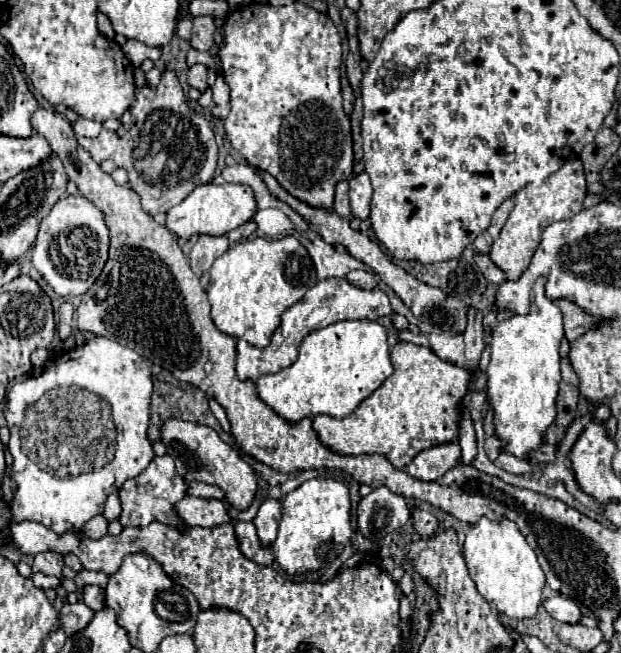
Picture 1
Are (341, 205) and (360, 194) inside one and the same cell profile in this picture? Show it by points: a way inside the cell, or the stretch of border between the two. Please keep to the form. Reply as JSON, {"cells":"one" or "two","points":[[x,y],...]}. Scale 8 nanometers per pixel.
{"cells":"two","points":[[348,179],[350,187],[350,208],[351,215],[353,215],[353,220]]}

